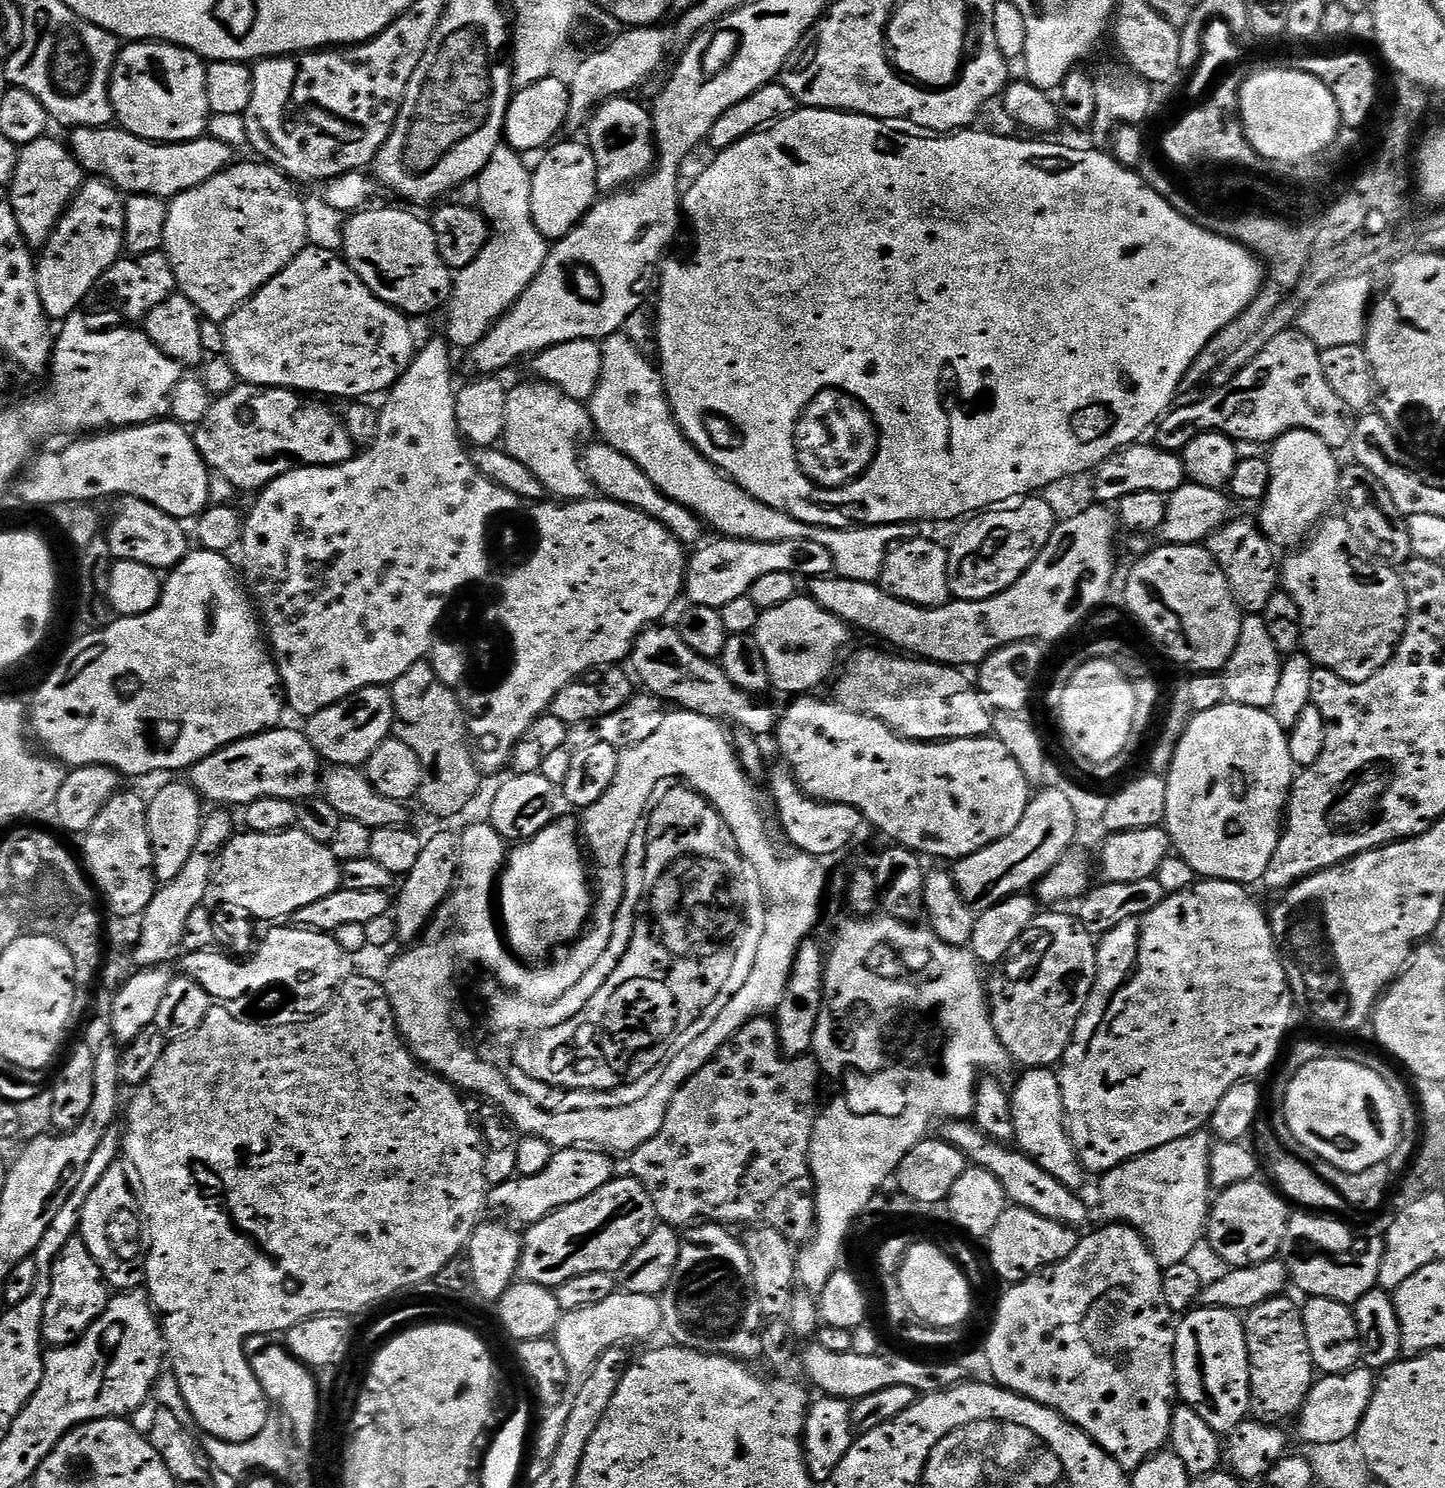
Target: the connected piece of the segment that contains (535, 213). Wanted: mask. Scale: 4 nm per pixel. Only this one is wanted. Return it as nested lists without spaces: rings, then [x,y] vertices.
[[[584,142],[555,144],[543,153],[544,161],[534,168],[530,194],[532,221],[541,236],[549,242],[561,240],[567,232],[575,228],[598,199],[596,163],[591,148]]]

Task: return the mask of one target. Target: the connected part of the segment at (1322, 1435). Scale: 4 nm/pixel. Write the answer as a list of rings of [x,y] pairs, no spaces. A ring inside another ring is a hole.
[[[1357,1366],[1350,1372],[1321,1375],[1313,1383],[1310,1394],[1304,1399],[1304,1406],[1298,1413],[1301,1438],[1311,1446],[1353,1439],[1372,1401],[1376,1381],[1374,1372],[1363,1366]]]

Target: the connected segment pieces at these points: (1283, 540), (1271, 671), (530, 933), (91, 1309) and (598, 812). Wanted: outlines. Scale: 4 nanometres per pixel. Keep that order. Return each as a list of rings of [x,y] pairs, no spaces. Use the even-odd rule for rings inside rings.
[[[1293,430],[1275,439],[1272,453],[1266,456],[1268,478],[1262,497],[1258,527],[1273,545],[1287,550],[1305,543],[1306,537],[1329,515],[1332,503],[1341,495],[1342,464],[1334,457],[1334,449],[1326,446],[1313,432]]]
[[[1248,614],[1241,619],[1236,649],[1225,662],[1224,695],[1227,703],[1251,708],[1271,709],[1274,693],[1278,690],[1278,678],[1282,667],[1282,654],[1274,646],[1270,632],[1266,630],[1263,615]]]
[[[557,818],[547,824],[532,840],[517,843],[513,847],[516,849],[513,852],[511,849],[507,853],[506,863],[498,876],[498,900],[500,896],[498,916],[502,921],[502,932],[506,937],[507,947],[521,961],[540,962],[538,960],[542,959],[551,948],[556,948],[559,944],[568,946],[579,940],[593,915],[594,888],[590,883],[590,870],[588,874],[579,843],[581,844],[578,839],[577,821],[575,824],[572,820]]]
[[[73,1238],[62,1246],[52,1264],[50,1298],[45,1302],[43,1343],[48,1346],[63,1346],[79,1340],[87,1328],[102,1314],[110,1299],[110,1288],[104,1279],[104,1271],[94,1262],[84,1241]]]
[[[674,711],[665,715],[662,726],[658,726],[658,730],[654,730],[646,742],[620,752],[618,770],[610,790],[606,790],[606,794],[602,794],[594,806],[583,809],[582,836],[586,844],[588,839],[589,846],[598,855],[617,858],[621,849],[635,841],[654,782],[665,781],[669,773],[676,772],[690,778],[704,792],[706,799],[712,799],[722,806],[724,816],[728,816],[726,826],[735,847],[744,844],[744,816],[752,816],[752,803],[757,801],[757,797],[748,789],[750,780],[736,758],[733,741],[724,737],[720,729],[723,727],[715,719],[700,716],[697,712]],[[722,776],[724,782],[720,782]]]

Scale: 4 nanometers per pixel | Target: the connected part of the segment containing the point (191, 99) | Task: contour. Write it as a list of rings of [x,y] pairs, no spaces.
[[[163,42],[125,43],[112,68],[110,91],[119,127],[144,140],[181,144],[201,139],[208,131],[206,64],[188,48]]]

